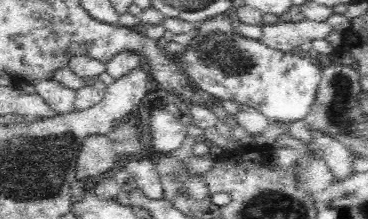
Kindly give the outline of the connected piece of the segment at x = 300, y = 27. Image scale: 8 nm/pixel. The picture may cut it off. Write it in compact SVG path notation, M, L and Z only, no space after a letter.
M306 19L299 22L283 22L275 24L258 23L262 37L260 41L269 48L288 52L298 48L302 42L312 39L324 39L333 28L327 22L314 23Z

